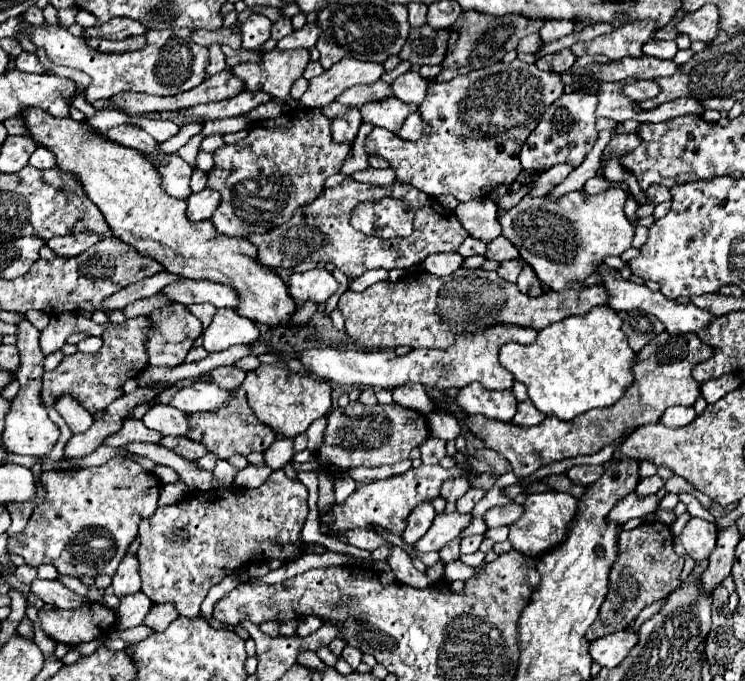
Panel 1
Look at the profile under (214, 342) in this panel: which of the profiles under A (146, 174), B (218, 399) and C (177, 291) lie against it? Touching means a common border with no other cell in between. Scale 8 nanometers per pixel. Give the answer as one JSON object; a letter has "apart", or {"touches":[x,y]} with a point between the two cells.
{"A":{"touches":[244,317]},"B":"apart","C":{"touches":[225,307]}}

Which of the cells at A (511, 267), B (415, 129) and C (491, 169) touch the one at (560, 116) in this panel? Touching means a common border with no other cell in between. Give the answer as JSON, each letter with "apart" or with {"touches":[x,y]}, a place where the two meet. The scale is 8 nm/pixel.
{"A":"apart","B":"apart","C":{"touches":[535,128]}}

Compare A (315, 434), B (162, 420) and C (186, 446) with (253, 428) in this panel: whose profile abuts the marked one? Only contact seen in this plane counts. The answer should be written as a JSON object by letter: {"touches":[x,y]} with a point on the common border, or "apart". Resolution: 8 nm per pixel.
{"A":"apart","B":{"touches":[188,425]},"C":{"touches":[197,441]}}

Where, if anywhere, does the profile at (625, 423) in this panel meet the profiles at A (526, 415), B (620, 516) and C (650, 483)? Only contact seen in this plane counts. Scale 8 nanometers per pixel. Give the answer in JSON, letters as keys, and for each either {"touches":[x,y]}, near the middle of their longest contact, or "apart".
{"A":{"touches":[528,425]},"B":"apart","C":"apart"}

